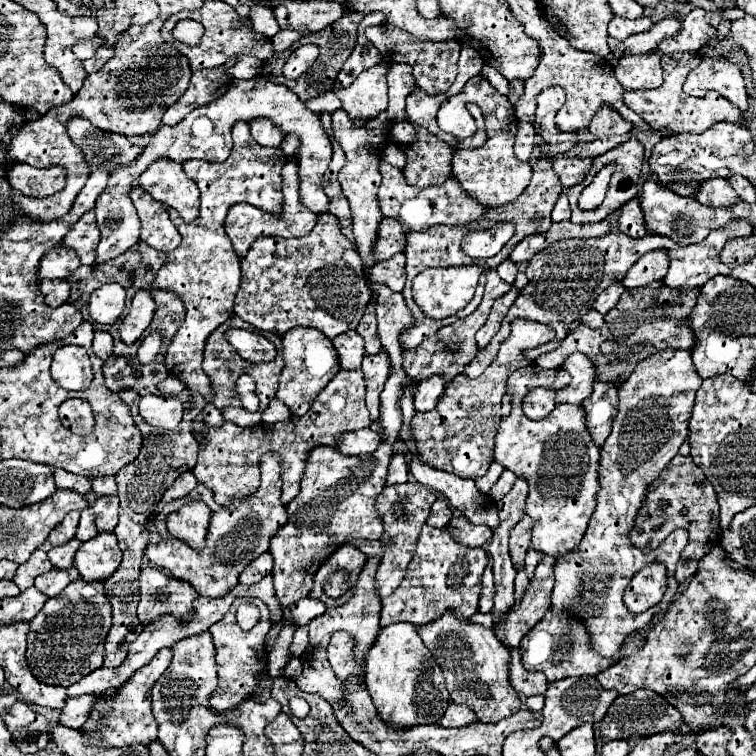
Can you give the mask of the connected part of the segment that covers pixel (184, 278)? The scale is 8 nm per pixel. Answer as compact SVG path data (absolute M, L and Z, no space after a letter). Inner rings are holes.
M240 122L232 130L234 152L230 152L228 160L222 164L204 162L204 160L189 160L182 164L188 178L196 182L200 188L200 204L202 214L186 224L174 208L168 208L170 220L182 234L182 244L168 254L166 264L156 274L154 286L156 288L170 288L178 292L186 306L186 320L182 328L172 338L172 344L166 350L166 368L172 376L180 378L186 388L200 392L206 402L212 402L212 390L208 376L202 372L202 346L212 330L224 324L232 316L236 292L240 290L241 259L234 252L230 238L224 232L224 218L230 206L238 202L246 202L258 206L266 212L278 212L282 208L282 192L280 192L280 168L284 154L280 148L264 148L250 138L250 126Z

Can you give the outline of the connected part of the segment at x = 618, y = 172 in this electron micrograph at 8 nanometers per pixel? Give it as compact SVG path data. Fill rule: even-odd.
M634 134L630 136L630 140L628 140L628 142L624 142L624 144L616 146L616 148L612 148L612 150L604 152L604 154L602 154L602 156L598 156L598 158L594 158L594 160L592 160L592 168L590 168L590 172L586 174L586 178L584 178L580 184L576 184L576 186L568 188L568 198L570 198L570 208L572 208L572 218L570 218L570 220L574 220L576 224L602 222L602 220L604 220L604 218L608 218L614 210L618 210L618 206L622 206L622 204L626 204L628 200L636 198L636 196L638 196L638 178L640 178L642 162L644 162L644 146L640 144L640 140L638 140ZM612 160L616 162L616 168L614 168L614 174L612 174L612 180L610 180L610 188L608 188L608 194L606 194L604 202L602 202L596 210L592 210L592 212L582 212L582 210L578 208L578 196L580 196L580 192L582 192L582 188L584 188L584 186L588 186L588 184L590 184L590 180L594 178L594 174L596 174L596 172L598 172L604 164L608 164L608 162L612 162Z

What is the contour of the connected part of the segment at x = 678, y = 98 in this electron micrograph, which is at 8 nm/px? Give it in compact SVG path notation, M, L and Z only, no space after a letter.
M674 52L666 54L662 58L664 64L664 84L656 90L624 90L624 104L632 108L640 118L644 118L652 128L662 130L664 134L700 134L706 128L710 128L716 122L744 122L744 114L726 102L716 91L709 91L701 98L688 96L682 90L682 84L686 82L686 76L690 70L694 70L700 64L700 54L696 52Z

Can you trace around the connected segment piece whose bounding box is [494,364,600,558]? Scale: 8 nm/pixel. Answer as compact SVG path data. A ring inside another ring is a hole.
M530 364L530 366L514 370L506 380L506 392L512 392L512 414L508 418L504 418L504 422L502 422L504 434L496 434L496 452L494 452L496 462L500 462L504 468L512 470L516 476L526 476L528 486L530 486L528 498L526 498L526 514L534 522L532 548L542 554L550 554L554 558L562 558L568 552L572 552L574 546L580 544L580 540L588 528L588 520L596 508L596 494L600 490L600 482L598 482L600 450L594 446L590 432L584 424L582 406L558 404L546 418L530 420L522 414L522 398L528 390L532 390L536 386L564 388L564 386L568 386L568 382L570 382L570 374L566 374L564 368L544 370L536 364Z

